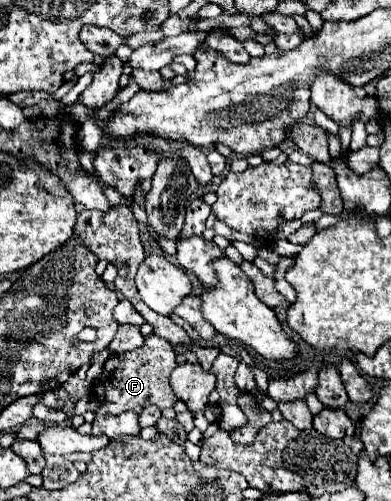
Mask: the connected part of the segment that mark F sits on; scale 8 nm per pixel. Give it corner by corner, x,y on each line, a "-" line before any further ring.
158,335
144,337
144,345
126,351
120,355
110,355
102,367
102,373
98,381
92,385
92,393
98,401
98,415
120,415
122,411
134,411
138,415
138,409
144,409
148,405
156,405
158,409
174,407
176,395
172,395
168,377
176,367
174,361
174,349
166,339
160,339

